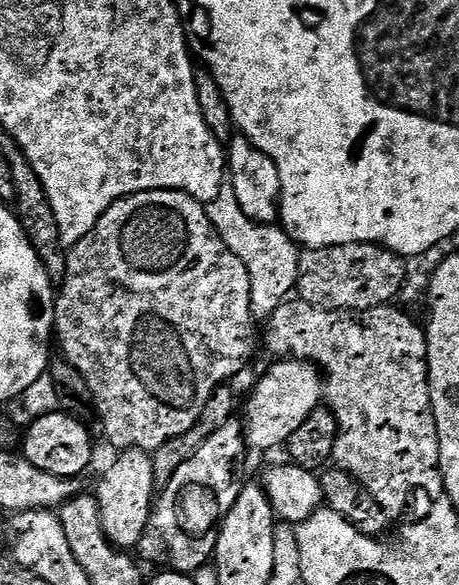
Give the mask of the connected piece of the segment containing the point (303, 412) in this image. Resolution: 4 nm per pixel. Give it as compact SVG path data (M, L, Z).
M281 359L276 365L261 378L252 392L252 401L248 404L248 420L246 419L246 439L249 449L260 452L268 452L271 448L287 445L288 439L310 418L310 414L316 408L321 407L324 400L324 381L322 373L315 364L306 360Z

